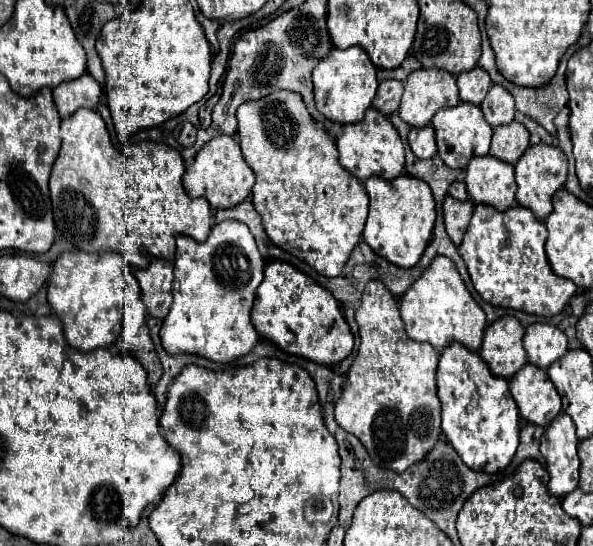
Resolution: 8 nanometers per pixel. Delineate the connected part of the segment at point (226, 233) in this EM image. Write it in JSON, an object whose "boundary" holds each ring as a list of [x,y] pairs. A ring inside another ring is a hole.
{"boundary":[[[223,220],[211,228],[205,242],[195,242],[189,236],[177,236],[177,250],[173,258],[175,282],[171,312],[161,326],[161,344],[169,354],[197,354],[213,362],[231,362],[245,356],[259,340],[259,334],[249,318],[255,290],[263,280],[263,256],[255,244],[251,230],[239,220]]]}

